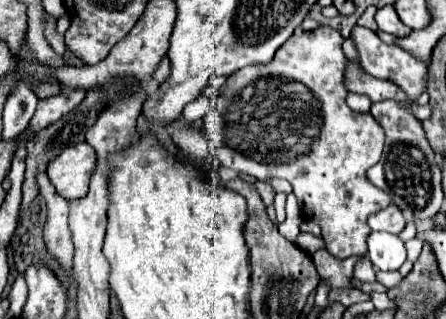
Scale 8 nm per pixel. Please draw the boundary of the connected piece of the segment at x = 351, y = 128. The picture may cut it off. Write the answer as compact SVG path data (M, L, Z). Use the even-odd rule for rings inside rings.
M322 26L314 32L304 32L300 36L288 38L288 42L276 50L272 62L246 66L234 72L228 76L226 84L218 88L218 94L213 95L216 98L204 116L202 132L208 138L210 146L216 150L222 166L252 174L258 180L288 180L292 184L294 196L298 198L300 212L306 210L306 218L314 220L322 228L322 238L330 246L330 254L348 258L366 254L366 238L370 234L366 220L372 212L386 208L392 200L384 190L376 188L366 178L366 170L374 166L382 154L384 130L370 114L354 112L346 104L348 88L344 86L344 74L348 60L342 52L342 42L344 38L338 30ZM250 86L254 90L262 88L262 92L256 94Z

